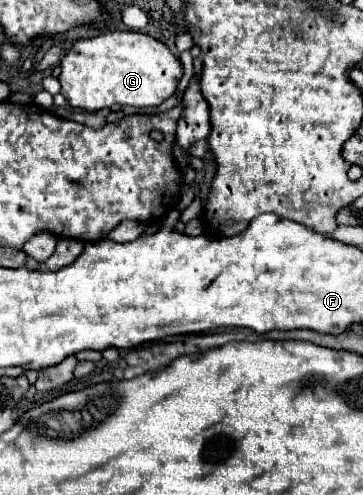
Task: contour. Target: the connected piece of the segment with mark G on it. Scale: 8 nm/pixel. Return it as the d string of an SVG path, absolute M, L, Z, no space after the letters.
M108 31L94 39L74 41L60 61L62 95L74 109L100 111L112 105L156 107L176 93L182 65L170 49L150 35L138 31Z

